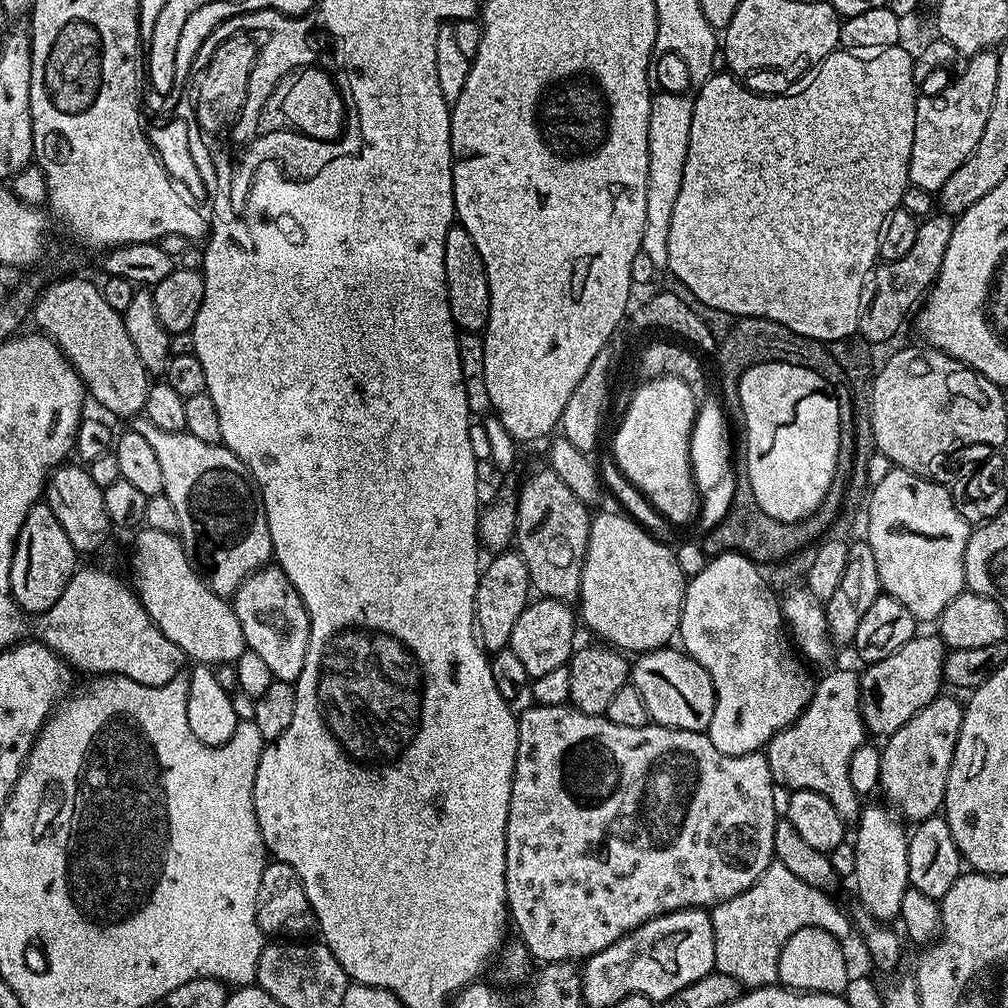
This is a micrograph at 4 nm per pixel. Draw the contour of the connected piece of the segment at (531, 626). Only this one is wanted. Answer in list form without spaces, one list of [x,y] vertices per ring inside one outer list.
[[[536,598],[529,603],[526,610],[522,610],[518,623],[510,633],[508,647],[514,650],[514,654],[518,654],[522,666],[526,666],[526,674],[529,678],[550,674],[550,670],[565,667],[572,659],[574,645],[577,643],[575,640],[578,616],[573,609],[571,612],[568,608],[571,607],[562,600]]]

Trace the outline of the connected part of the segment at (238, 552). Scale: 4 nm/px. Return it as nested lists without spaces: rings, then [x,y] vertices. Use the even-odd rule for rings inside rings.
[[[143,418],[133,419],[130,428],[131,431],[142,434],[142,438],[150,442],[154,454],[158,454],[164,483],[162,495],[170,498],[170,503],[178,513],[179,535],[190,563],[214,594],[225,598],[235,597],[244,579],[273,559],[270,526],[266,522],[266,510],[256,479],[252,477],[248,467],[223,443],[202,442],[202,438],[194,438],[187,430],[162,430],[154,426],[154,422]]]

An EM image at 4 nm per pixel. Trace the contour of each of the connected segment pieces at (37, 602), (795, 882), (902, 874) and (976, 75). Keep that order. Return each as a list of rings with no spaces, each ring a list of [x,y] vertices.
[[[41,502],[36,504],[26,514],[26,522],[22,522],[22,530],[16,539],[14,554],[12,555],[12,565],[10,566],[10,586],[12,587],[12,597],[20,603],[21,608],[28,614],[41,614],[47,612],[54,606],[54,602],[61,597],[67,583],[70,582],[73,575],[78,569],[78,553],[76,548],[66,538],[66,530],[58,523],[58,518],[54,518],[54,510],[48,508],[47,503]]]
[[[773,863],[742,894],[738,894],[729,900],[723,900],[722,903],[715,905],[711,909],[710,915],[713,924],[714,934],[714,958],[716,959],[715,971],[734,978],[745,989],[766,988],[775,985],[778,980],[778,958],[782,954],[782,946],[794,934],[803,928],[827,928],[837,930],[836,928],[849,927],[850,920],[840,913],[838,905],[832,901],[833,897],[827,892],[820,892],[814,886],[802,882],[798,874],[790,874],[786,866]]]
[[[872,804],[869,808],[868,805],[861,807],[860,818],[855,821],[855,867],[851,879],[856,882],[859,907],[876,920],[892,922],[899,917],[902,910],[902,894],[906,894],[910,886],[906,866],[908,832],[887,812],[889,809],[881,804]]]
[[[995,51],[979,52],[976,56],[967,57],[964,69],[960,72],[960,77],[953,84],[948,84],[941,90],[937,96],[921,95],[916,101],[916,117],[914,118],[914,146],[912,147],[912,157],[910,158],[910,166],[908,167],[908,183],[914,187],[921,187],[930,193],[939,193],[942,186],[946,186],[946,178],[950,178],[950,174],[954,174],[954,170],[958,170],[958,166],[962,166],[962,162],[966,162],[966,158],[970,158],[970,154],[974,150],[974,146],[978,146],[978,138],[982,138],[982,130],[986,130],[986,122],[990,118],[990,110],[994,106],[994,94],[998,90],[998,62],[999,55]]]

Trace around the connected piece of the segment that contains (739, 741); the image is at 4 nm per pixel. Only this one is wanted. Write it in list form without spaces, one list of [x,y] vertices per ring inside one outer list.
[[[727,552],[711,557],[702,574],[691,577],[684,589],[678,640],[681,640],[683,651],[710,674],[716,705],[706,735],[722,754],[731,756],[761,751],[777,732],[789,728],[802,710],[806,710],[814,687],[814,676],[808,673],[809,665],[798,655],[786,631],[781,601],[765,573],[760,572],[763,571],[753,560],[747,560],[737,552]]]

